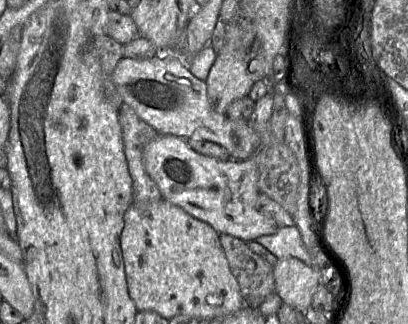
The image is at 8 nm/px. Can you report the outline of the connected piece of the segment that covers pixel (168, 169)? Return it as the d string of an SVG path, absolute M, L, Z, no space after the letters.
M163 134L145 145L143 161L163 199L208 223L219 234L228 234L249 242L278 231L277 224L256 208L260 189L259 172L254 158L220 160L195 152L186 139Z

